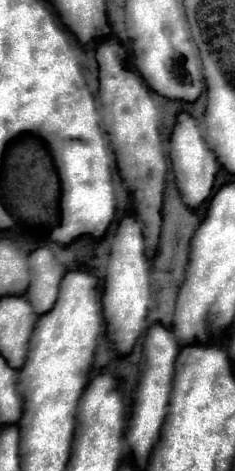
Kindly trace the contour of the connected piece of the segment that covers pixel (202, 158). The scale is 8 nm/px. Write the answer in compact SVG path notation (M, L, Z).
M181 114L177 118L175 130L171 134L171 164L173 164L175 182L181 192L183 202L189 208L199 208L211 196L211 190L215 184L215 174L217 174L217 160L215 160L213 152L209 152L199 124L189 114Z

